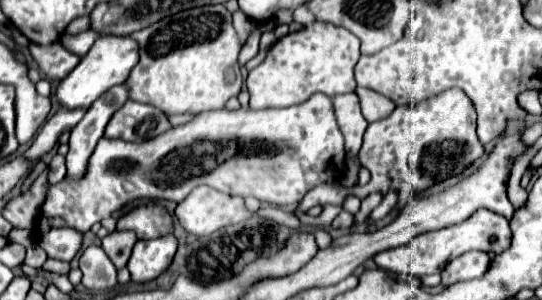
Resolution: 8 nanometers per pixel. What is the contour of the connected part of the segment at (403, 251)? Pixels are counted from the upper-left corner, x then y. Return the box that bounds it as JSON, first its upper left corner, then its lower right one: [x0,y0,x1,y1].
[373,210,511,274]

